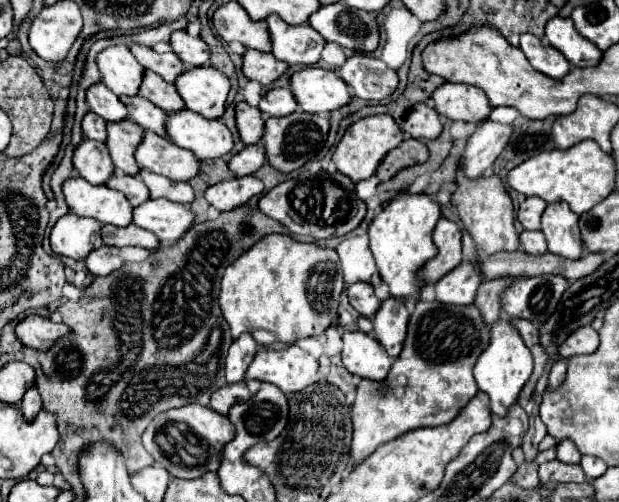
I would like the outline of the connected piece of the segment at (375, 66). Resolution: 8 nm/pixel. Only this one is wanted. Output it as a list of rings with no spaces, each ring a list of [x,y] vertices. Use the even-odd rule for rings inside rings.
[[[353,54],[343,66],[337,68],[337,74],[351,88],[353,96],[365,100],[383,100],[399,84],[395,70],[379,58],[367,54]]]

